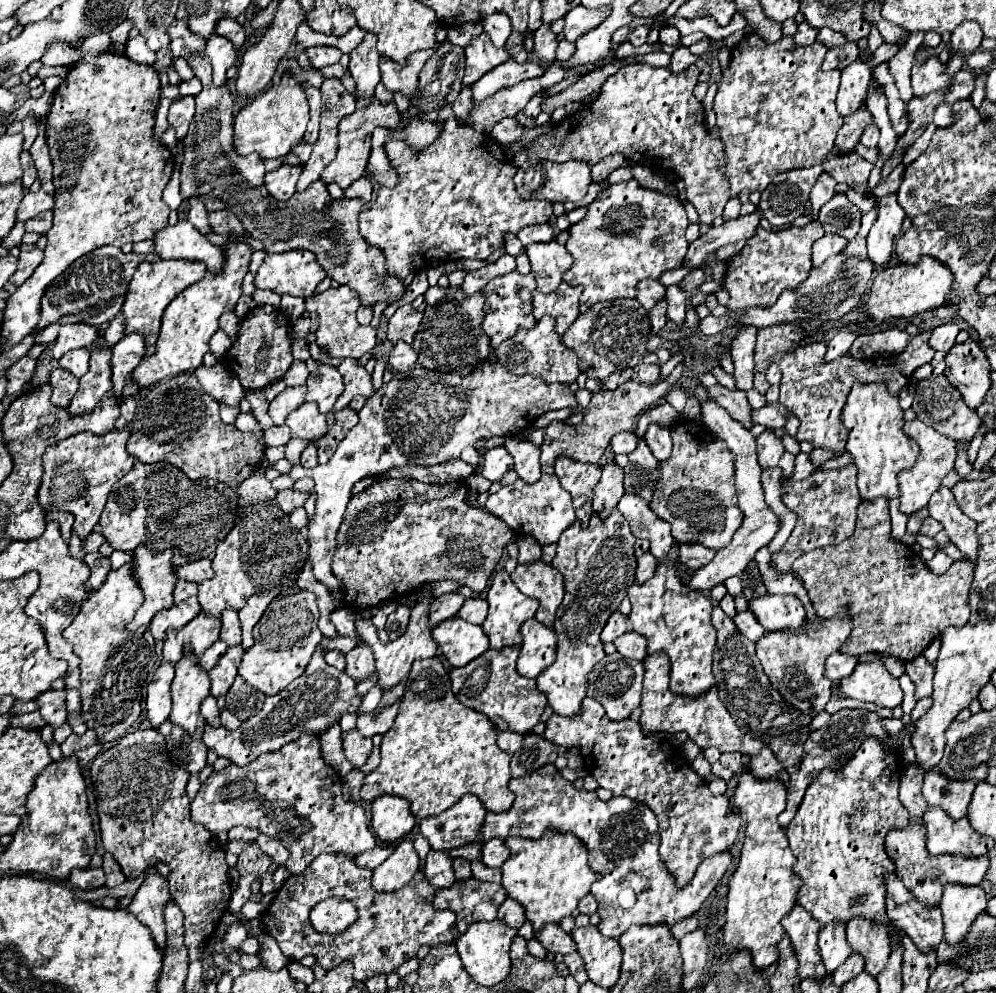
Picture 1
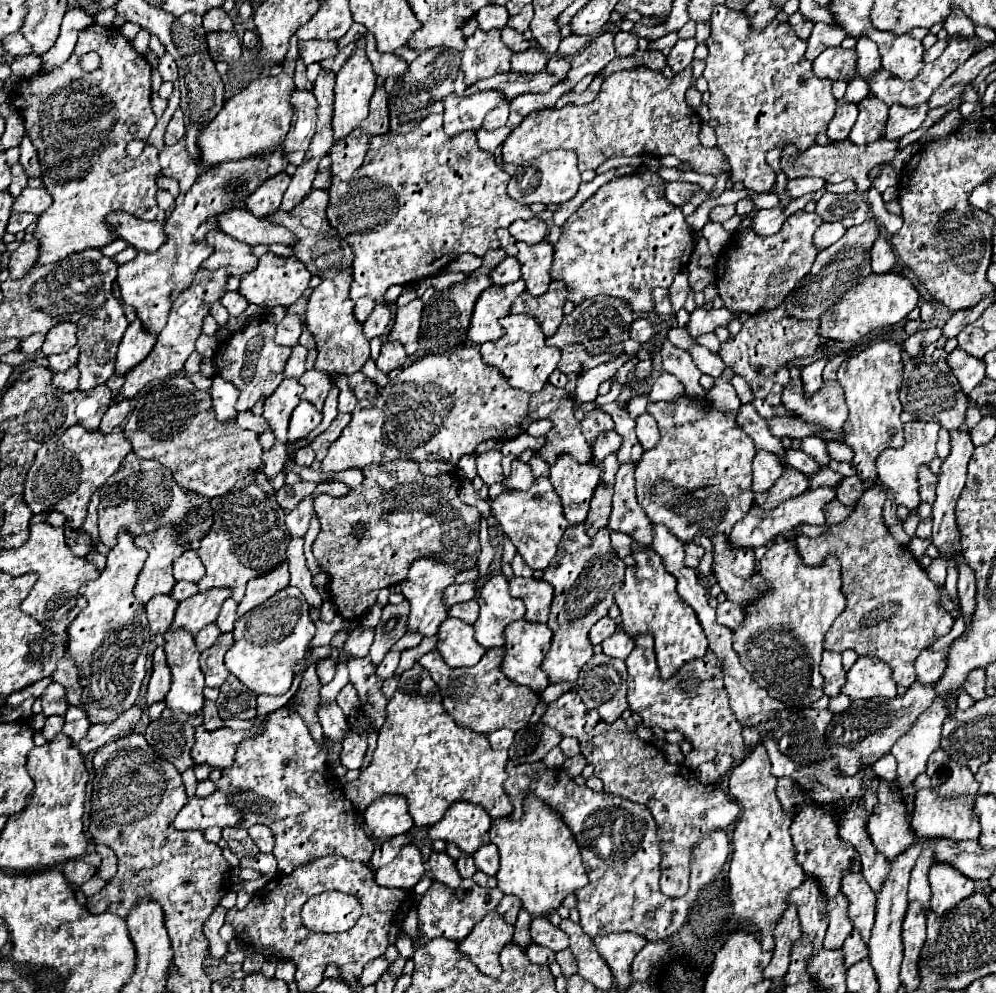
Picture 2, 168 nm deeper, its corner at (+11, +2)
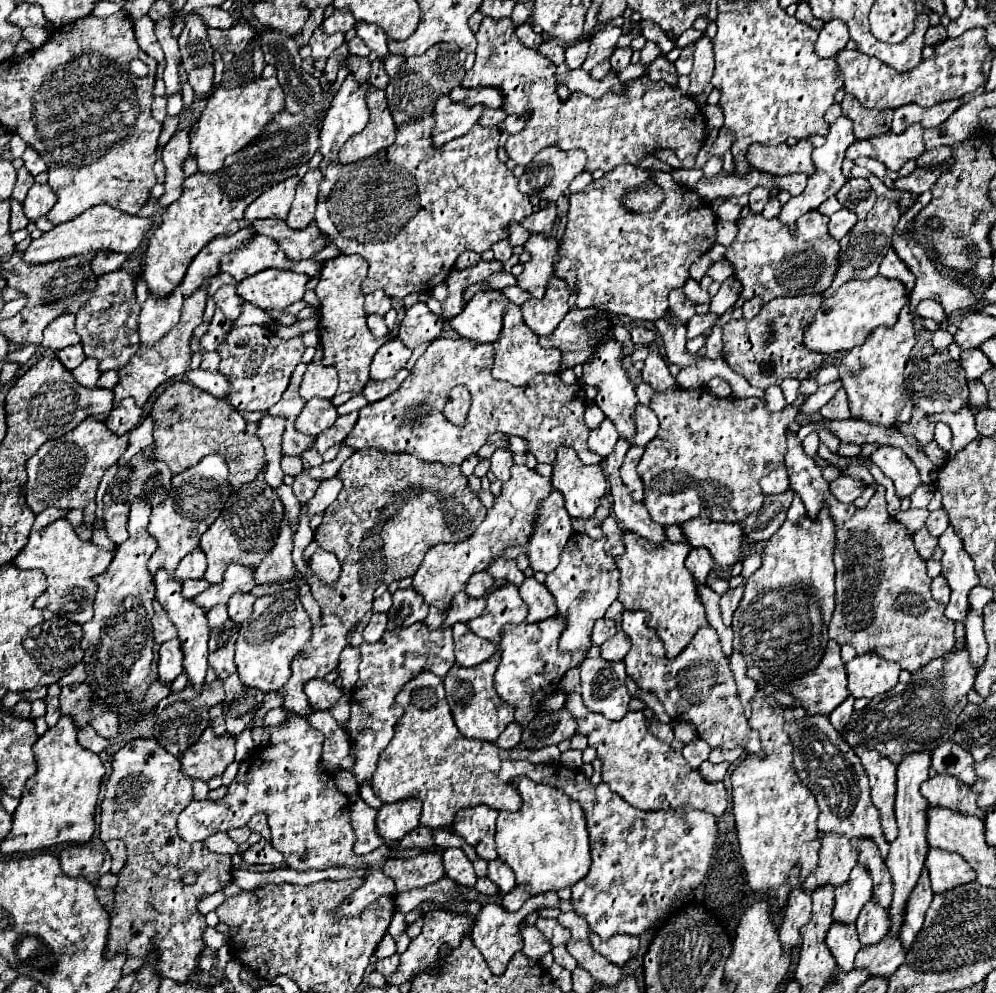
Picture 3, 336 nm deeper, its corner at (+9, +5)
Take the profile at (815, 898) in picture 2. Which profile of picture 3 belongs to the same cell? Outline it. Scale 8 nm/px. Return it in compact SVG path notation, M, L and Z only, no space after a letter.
M827 832L821 838L819 866L813 874L809 874L809 878L805 878L803 888L807 892L813 892L825 884L833 884L837 888L849 878L855 864L857 852L853 850L849 838L837 832Z

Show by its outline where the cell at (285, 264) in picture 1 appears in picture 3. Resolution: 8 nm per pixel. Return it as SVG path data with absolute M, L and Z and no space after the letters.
M271 268L241 280L237 294L265 312L283 310L303 298L307 282L309 278L305 274Z

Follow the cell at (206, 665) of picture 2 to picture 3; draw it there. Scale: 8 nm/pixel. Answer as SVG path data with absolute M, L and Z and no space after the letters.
M225 622L223 628L211 632L209 638L209 666L215 668L217 678L225 680L229 674L235 672L235 642L237 642L239 626L235 622Z

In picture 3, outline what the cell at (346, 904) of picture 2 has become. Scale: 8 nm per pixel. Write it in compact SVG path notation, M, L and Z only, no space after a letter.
M291 716L287 722L269 728L269 732L271 742L265 748L259 748L251 760L241 762L239 774L223 800L193 800L181 812L177 822L179 836L185 842L205 842L211 834L241 828L251 816L265 812L269 816L273 846L283 854L287 864L313 864L313 860L331 860L331 852L341 852L341 864L365 864L363 868L371 870L365 884L339 906L341 916L357 916L377 898L393 896L393 880L381 870L389 846L381 846L367 856L353 854L355 834L349 824L349 800L337 790L333 776L319 768L323 734L299 716Z

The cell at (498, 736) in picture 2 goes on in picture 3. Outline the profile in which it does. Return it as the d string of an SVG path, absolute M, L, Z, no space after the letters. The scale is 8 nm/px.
M511 722L503 732L501 732L501 736L499 736L499 740L497 740L497 746L499 748L515 748L515 746L519 746L519 742L521 742L521 726L517 724L517 722Z

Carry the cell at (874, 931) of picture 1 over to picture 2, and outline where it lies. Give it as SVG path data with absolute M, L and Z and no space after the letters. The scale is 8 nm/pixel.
M851 871L843 875L841 891L849 903L847 915L853 923L853 929L859 931L863 941L867 943L867 937L871 937L875 921L875 893L869 889L861 873L851 873Z

